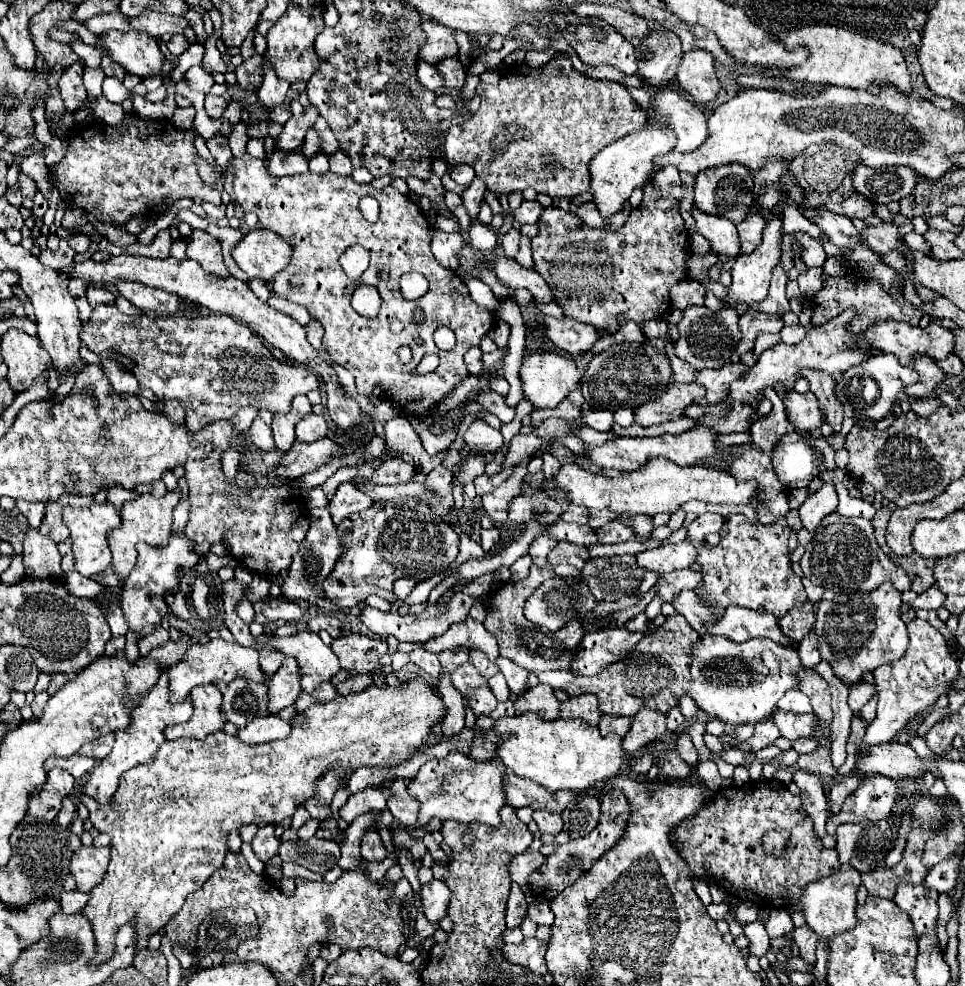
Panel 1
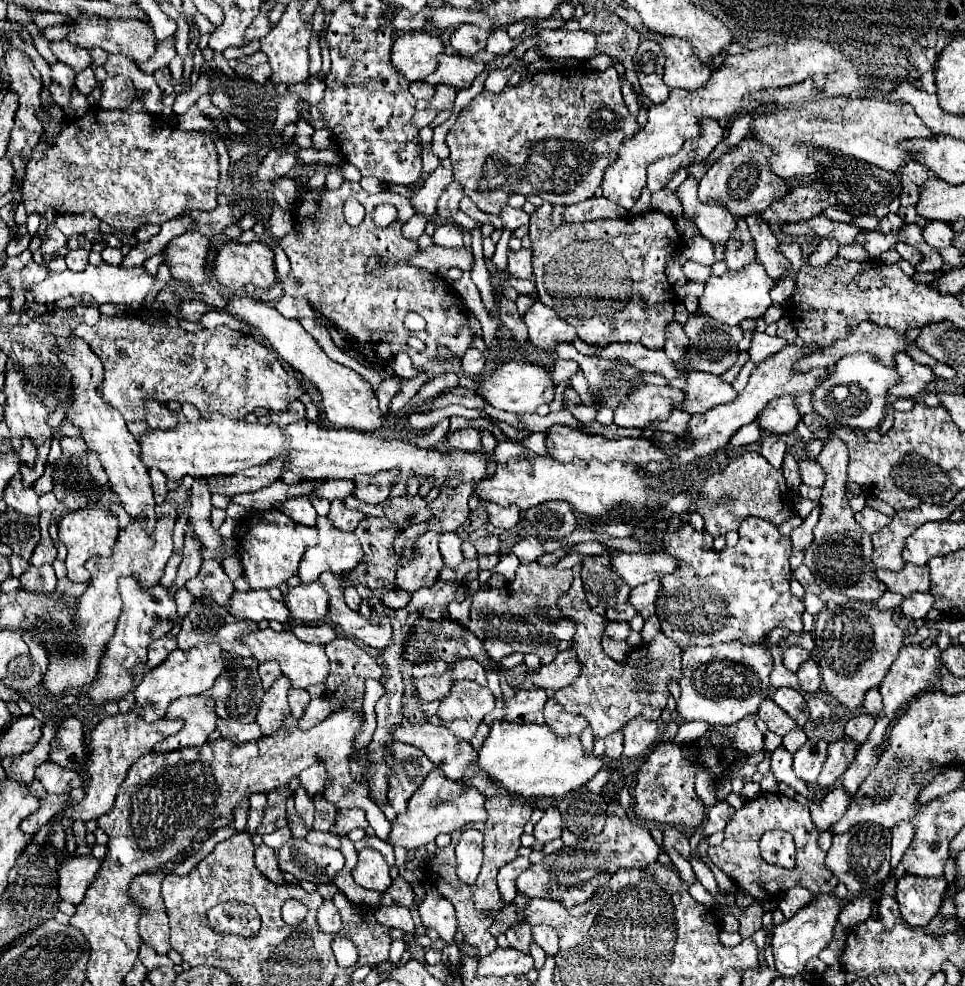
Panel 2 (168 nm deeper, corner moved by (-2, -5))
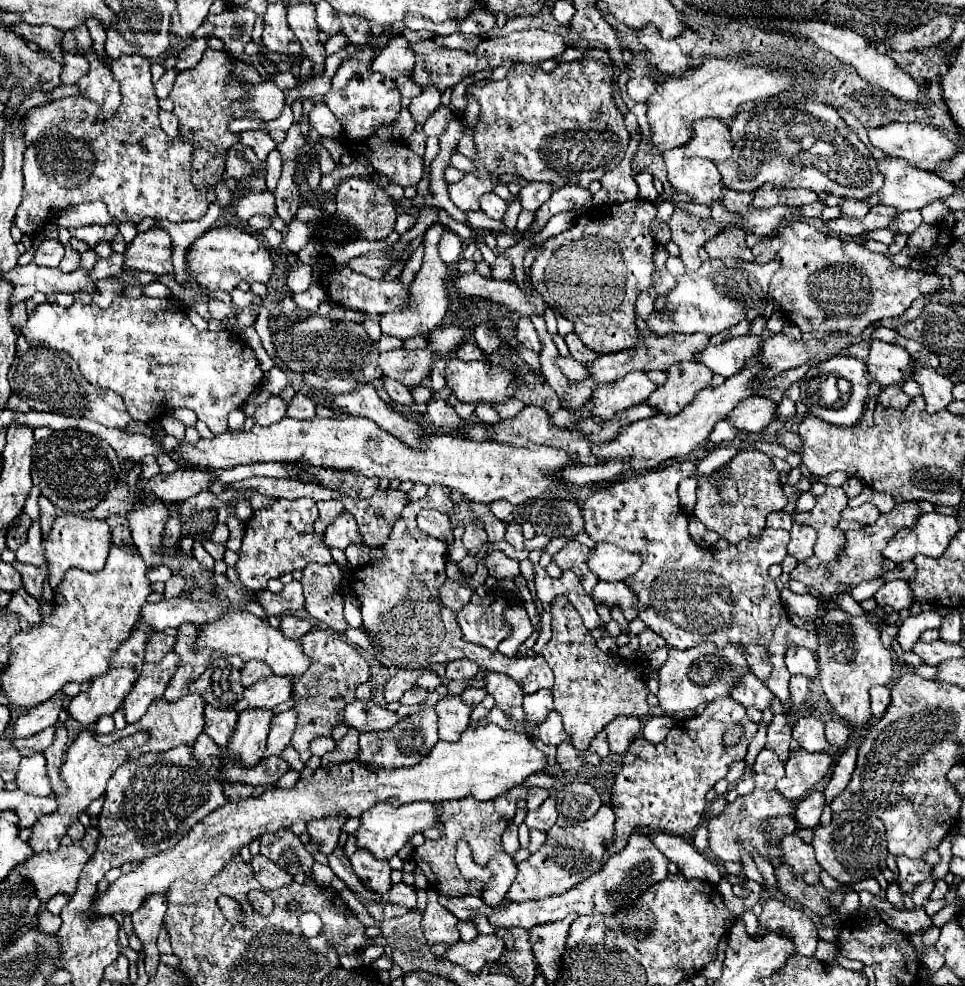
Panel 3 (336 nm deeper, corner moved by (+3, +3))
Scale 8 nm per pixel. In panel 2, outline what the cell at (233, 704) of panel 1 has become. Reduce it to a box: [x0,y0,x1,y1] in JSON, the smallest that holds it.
[205,658,263,722]

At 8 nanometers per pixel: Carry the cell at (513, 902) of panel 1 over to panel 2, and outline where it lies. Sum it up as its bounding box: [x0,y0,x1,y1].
[505,924,533,952]

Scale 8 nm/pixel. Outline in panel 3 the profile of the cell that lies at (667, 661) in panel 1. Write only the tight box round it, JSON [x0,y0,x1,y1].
[542,596,650,750]

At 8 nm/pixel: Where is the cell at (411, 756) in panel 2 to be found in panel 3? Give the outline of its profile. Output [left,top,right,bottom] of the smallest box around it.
[360,688,442,770]

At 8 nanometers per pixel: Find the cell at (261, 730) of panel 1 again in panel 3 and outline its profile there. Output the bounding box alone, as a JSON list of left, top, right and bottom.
[204,704,238,746]

